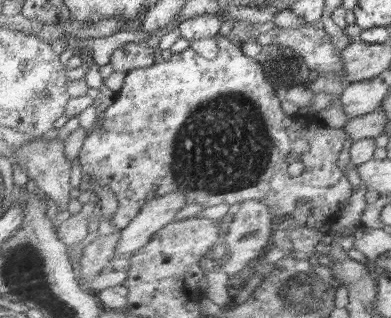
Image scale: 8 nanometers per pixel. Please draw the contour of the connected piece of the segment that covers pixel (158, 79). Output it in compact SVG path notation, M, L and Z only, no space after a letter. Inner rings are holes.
M228 36L216 37L217 46L219 47L218 55L212 60L205 59L197 51L193 51L190 47L182 52L173 54L171 61L158 61L149 67L139 68L131 70L124 77L124 82L118 93L114 95L113 103L108 106L104 112L104 119L101 121L101 127L92 130L87 136L87 141L83 145L83 150L79 155L79 161L82 169L82 176L93 176L99 184L107 184L109 188L117 195L119 199L119 209L115 212L111 219L111 223L115 225L118 231L121 232L125 229L142 210L143 206L151 202L151 199L159 199L163 195L169 195L171 193L181 193L187 204L198 204L206 207L213 207L215 205L235 205L247 201L259 201L263 205L269 207L277 207L279 209L285 209L285 215L287 213L293 213L297 200L309 201L311 204L311 215L320 216L324 221L330 225L333 221L337 221L341 215L343 208L347 207L349 199L356 192L353 185L350 183L348 177L341 171L341 167L337 165L339 161L339 155L341 155L341 149L345 147L345 143L348 140L348 134L342 128L325 127L315 116L289 116L283 113L281 109L281 96L275 91L275 87L267 81L265 77L265 69L261 67L261 63L255 60L255 58L247 57L237 44L231 42ZM299 140L307 140L311 142L311 151L307 151L305 155L293 155L293 146L299 142ZM300 160L304 163L305 171L301 176L291 177L289 173L289 165L293 162Z

